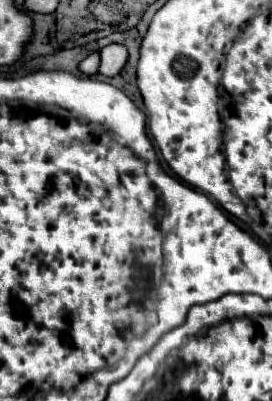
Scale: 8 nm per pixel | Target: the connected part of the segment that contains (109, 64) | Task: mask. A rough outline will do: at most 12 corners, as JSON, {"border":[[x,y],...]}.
{"border":[[122,44],[102,48],[100,74],[116,76],[128,62]]}

